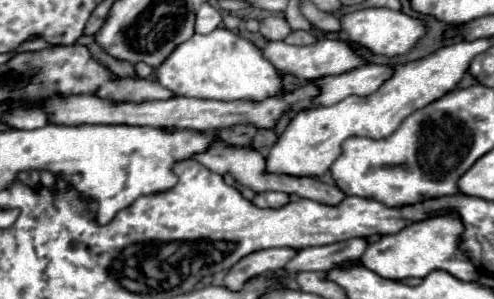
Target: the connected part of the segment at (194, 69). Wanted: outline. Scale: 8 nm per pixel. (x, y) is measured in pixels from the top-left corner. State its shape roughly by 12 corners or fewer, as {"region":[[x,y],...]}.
{"region":[[228,28],[154,70],[176,96],[264,100],[282,78]]}

